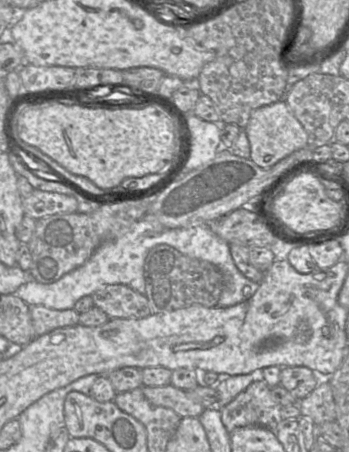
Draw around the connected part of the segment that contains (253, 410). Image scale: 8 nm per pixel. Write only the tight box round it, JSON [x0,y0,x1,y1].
[221,380,282,433]

